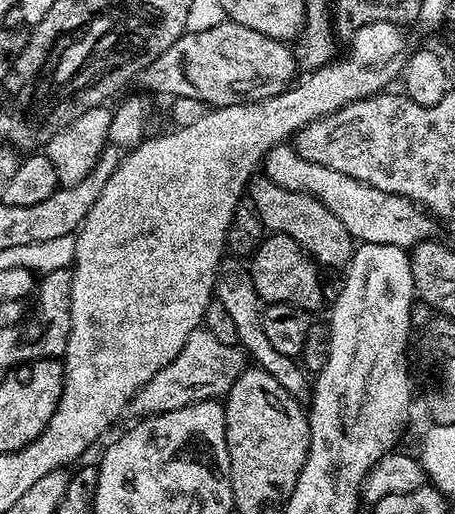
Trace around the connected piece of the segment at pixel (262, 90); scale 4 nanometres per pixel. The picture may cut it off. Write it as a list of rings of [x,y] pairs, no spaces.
[[[226,22],[211,30],[186,31],[140,72],[139,83],[149,94],[166,92],[170,98],[199,99],[206,106],[222,108],[277,96],[294,83],[298,72],[294,49],[286,41]]]

